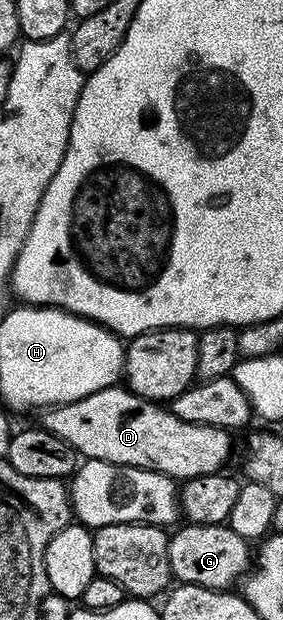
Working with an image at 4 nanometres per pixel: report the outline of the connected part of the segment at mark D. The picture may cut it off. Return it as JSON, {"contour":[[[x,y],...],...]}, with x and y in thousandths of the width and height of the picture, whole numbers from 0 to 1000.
{"contour":[[[406,619],[283,645],[145,663],[145,692],[212,703],[293,740],[382,742],[428,752],[548,758],[618,774],[763,765],[813,739],[802,695],[721,684],[664,684],[583,653],[481,639],[442,621]]]}

